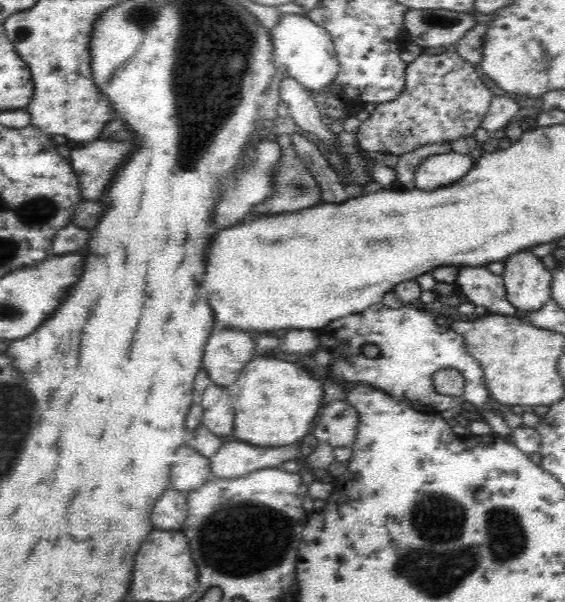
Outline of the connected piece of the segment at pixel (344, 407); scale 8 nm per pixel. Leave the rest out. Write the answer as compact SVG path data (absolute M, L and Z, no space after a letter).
M333 400L319 410L313 436L334 450L338 447L352 447L358 435L359 421L359 411L353 405L347 401Z

